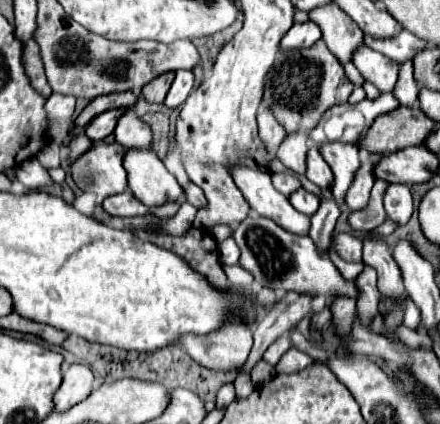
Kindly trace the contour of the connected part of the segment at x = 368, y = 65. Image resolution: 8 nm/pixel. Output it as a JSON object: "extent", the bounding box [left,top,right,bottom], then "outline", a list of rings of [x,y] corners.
{"extent":[353,48,399,92],"outline":[[[355,48],[353,50],[353,64],[361,72],[361,76],[369,82],[373,82],[381,92],[391,92],[397,82],[399,64],[389,60],[387,56],[381,56],[379,52],[373,52],[371,48]]]}

